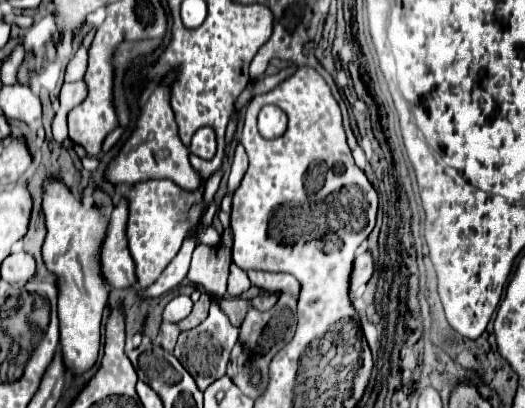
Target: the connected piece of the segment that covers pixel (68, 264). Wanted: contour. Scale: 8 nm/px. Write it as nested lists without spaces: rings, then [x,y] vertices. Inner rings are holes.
[[[61,180],[45,184],[43,212],[47,220],[47,238],[43,244],[43,260],[59,278],[59,326],[61,350],[67,368],[73,374],[89,370],[99,356],[101,318],[107,306],[107,284],[99,272],[99,248],[107,226],[97,206],[83,206]]]

